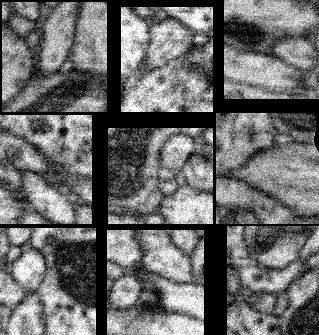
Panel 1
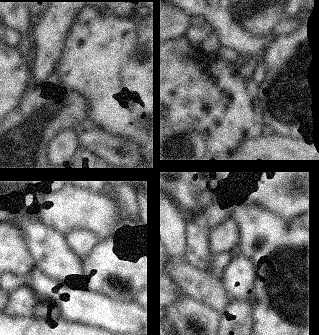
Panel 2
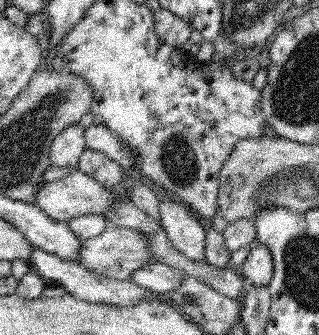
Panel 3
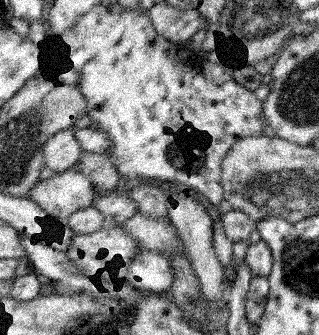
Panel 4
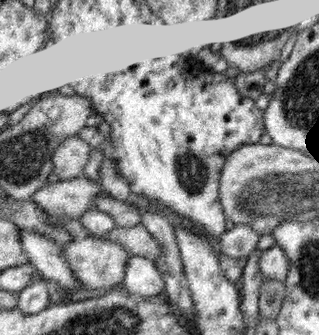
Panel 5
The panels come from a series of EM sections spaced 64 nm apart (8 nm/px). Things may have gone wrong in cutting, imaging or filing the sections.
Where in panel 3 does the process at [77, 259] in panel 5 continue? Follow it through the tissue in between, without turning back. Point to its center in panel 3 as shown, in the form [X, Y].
[118, 253]

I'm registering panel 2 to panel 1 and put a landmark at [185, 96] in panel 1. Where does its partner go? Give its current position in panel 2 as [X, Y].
[172, 80]

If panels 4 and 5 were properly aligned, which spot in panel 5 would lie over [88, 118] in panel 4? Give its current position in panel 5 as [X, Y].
[99, 121]

